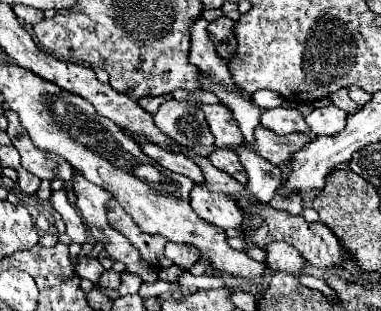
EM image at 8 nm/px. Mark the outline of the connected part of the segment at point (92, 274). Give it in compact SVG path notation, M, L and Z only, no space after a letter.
M84 244L84 246L82 246L82 250L80 250L80 254L78 254L76 272L78 272L80 278L88 278L88 280L92 280L94 284L98 284L104 268L102 268L102 264L98 262L98 258L90 258L90 256L88 256L88 254L92 252L92 248L94 248L92 244Z

